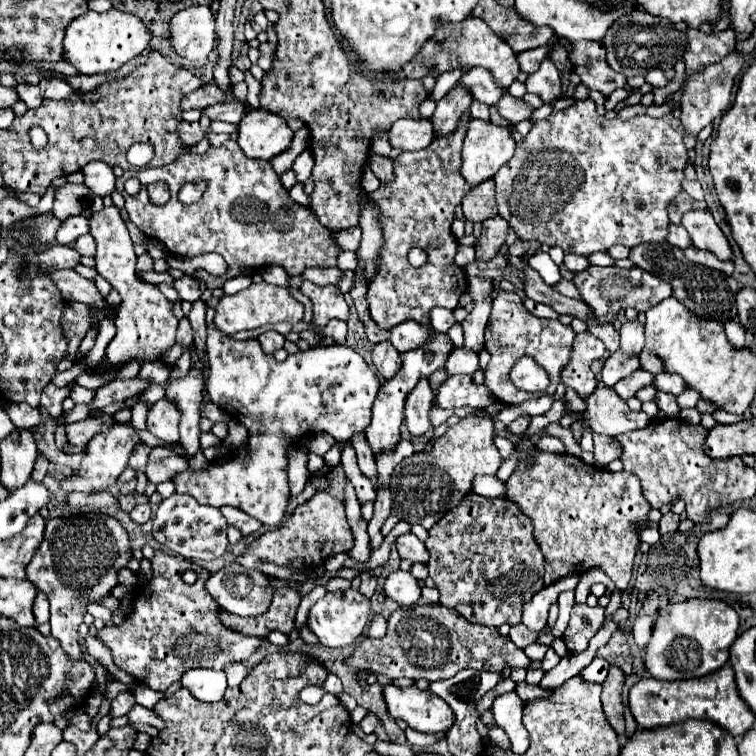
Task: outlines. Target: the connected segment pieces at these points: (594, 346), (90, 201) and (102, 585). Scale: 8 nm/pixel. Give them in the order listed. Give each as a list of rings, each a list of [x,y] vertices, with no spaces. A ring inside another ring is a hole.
[[[590,332],[576,334],[574,344],[572,344],[570,362],[566,364],[566,368],[562,368],[560,382],[566,388],[574,388],[576,394],[582,400],[586,400],[596,388],[596,378],[590,370],[590,362],[596,358],[604,358],[604,356],[606,356],[606,348],[602,340],[598,340]]]
[[[62,184],[54,192],[52,214],[58,220],[66,220],[70,216],[86,216],[90,218],[94,212],[102,208],[102,198],[94,196],[90,188],[84,184]]]
[[[86,514],[86,516],[70,516],[70,518],[52,518],[46,522],[44,542],[36,550],[26,572],[28,572],[28,580],[36,586],[36,590],[40,590],[48,596],[52,636],[60,642],[62,650],[66,652],[66,656],[70,656],[70,660],[84,660],[82,648],[78,644],[78,628],[86,614],[86,604],[96,602],[110,594],[110,588],[114,588],[118,584],[118,578],[116,578],[118,570],[122,566],[126,566],[130,558],[132,558],[132,550],[130,550],[128,534],[120,526],[120,522],[114,520],[112,516]]]

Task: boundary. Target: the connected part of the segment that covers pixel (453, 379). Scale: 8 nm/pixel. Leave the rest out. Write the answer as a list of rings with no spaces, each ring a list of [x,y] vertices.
[[[448,376],[438,388],[434,396],[434,404],[440,408],[488,408],[494,402],[494,396],[490,396],[488,388],[474,386],[470,376]]]

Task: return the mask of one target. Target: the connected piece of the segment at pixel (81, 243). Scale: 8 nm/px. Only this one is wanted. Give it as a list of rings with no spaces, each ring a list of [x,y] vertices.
[[[90,234],[80,236],[80,238],[76,240],[74,248],[76,248],[82,256],[94,256],[94,252],[96,252],[96,244],[94,244],[94,238],[92,238]]]

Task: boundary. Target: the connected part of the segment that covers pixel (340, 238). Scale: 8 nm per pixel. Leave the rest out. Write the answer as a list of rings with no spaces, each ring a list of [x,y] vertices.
[[[354,226],[354,228],[348,228],[348,230],[342,230],[342,232],[334,234],[334,242],[338,244],[338,248],[340,250],[352,250],[352,252],[358,250],[360,238],[362,238],[360,226]]]

